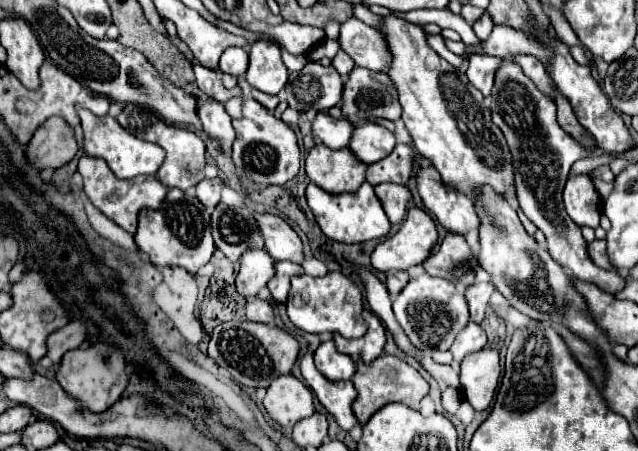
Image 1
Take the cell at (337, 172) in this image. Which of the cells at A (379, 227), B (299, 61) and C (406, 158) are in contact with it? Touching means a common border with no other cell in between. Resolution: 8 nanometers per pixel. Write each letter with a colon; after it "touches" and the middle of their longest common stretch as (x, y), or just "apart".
A: touches (336, 193)
B: apart
C: touches (365, 172)

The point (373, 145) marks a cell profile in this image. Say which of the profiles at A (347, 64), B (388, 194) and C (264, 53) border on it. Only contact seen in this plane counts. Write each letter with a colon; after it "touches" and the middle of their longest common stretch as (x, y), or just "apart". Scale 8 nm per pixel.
A: apart
B: apart
C: apart

